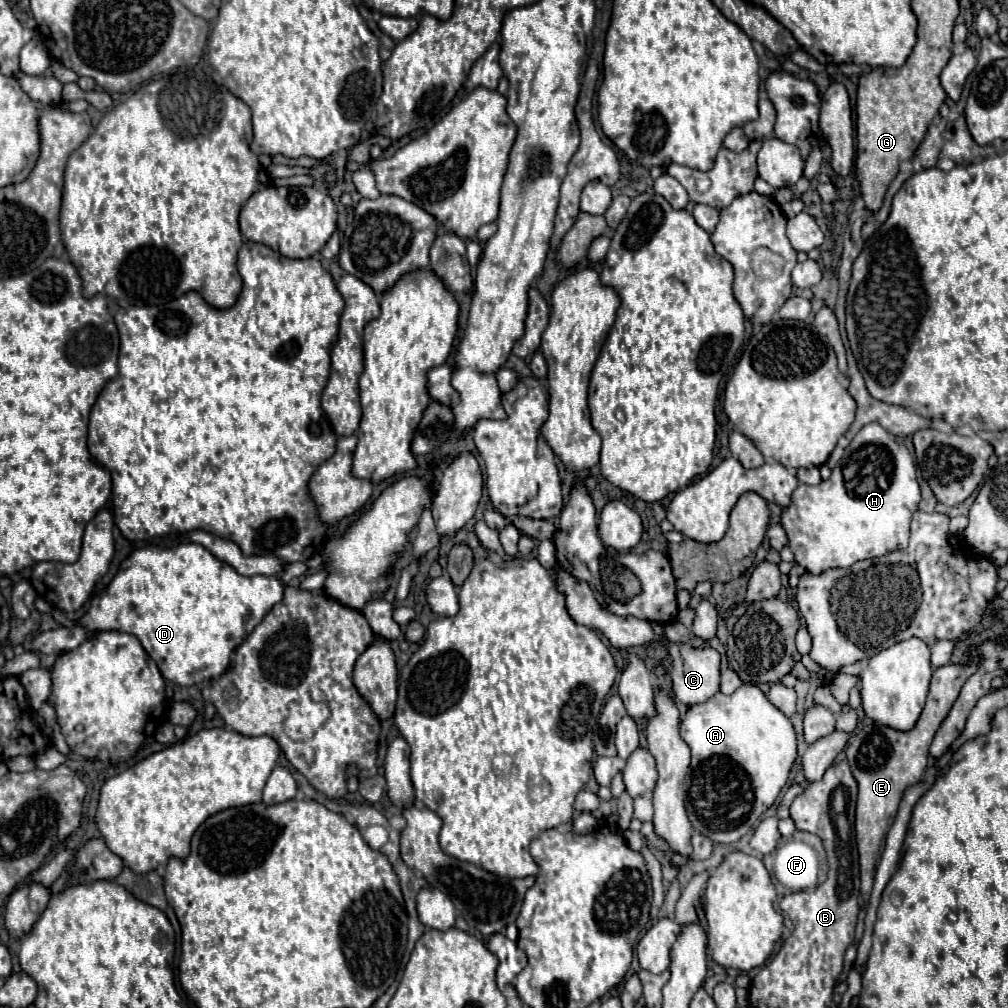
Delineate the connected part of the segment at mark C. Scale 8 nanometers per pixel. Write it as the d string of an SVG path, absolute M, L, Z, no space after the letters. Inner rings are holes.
M672 643L668 647L668 653L672 657L670 667L670 679L672 679L672 693L678 699L678 703L684 705L698 705L706 703L710 697L714 697L720 691L720 653L712 647L690 647L690 645L678 645Z

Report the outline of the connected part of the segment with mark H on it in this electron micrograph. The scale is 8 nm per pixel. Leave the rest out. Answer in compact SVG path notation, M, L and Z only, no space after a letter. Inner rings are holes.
M878 423L866 425L850 441L830 479L818 485L798 485L792 501L780 513L788 547L808 573L820 575L832 567L880 557L908 545L908 525L920 503L920 487L910 451ZM848 465L848 489L846 489Z

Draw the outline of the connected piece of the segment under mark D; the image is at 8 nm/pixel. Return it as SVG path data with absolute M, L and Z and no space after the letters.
M180 543L176 547L150 545L136 549L122 561L104 597L94 599L86 615L72 621L72 625L82 625L86 631L114 629L136 635L146 653L158 663L158 669L166 681L192 687L206 679L220 677L228 669L232 653L246 641L262 617L266 617L266 613L282 601L282 597L284 585L278 577L244 577L198 543Z

